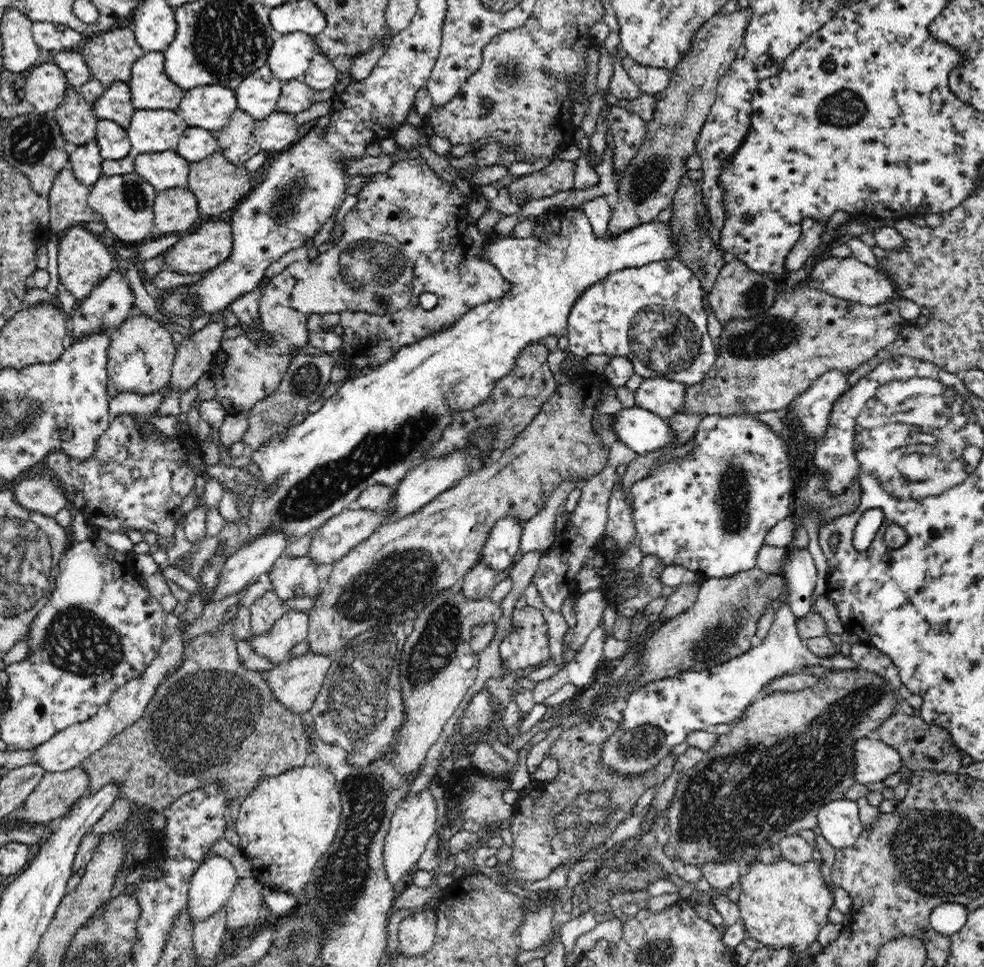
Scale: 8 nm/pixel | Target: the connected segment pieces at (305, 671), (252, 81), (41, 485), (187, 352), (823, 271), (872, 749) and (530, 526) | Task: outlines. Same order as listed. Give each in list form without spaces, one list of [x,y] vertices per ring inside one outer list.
[[[307,652],[302,656],[293,657],[288,662],[278,664],[270,671],[262,671],[262,677],[269,682],[270,689],[273,691],[278,702],[282,702],[287,709],[296,714],[306,712],[314,705],[318,694],[321,692],[326,672],[330,668],[331,657],[322,654]]]
[[[262,66],[246,78],[235,92],[238,109],[246,112],[255,122],[279,111],[281,84],[273,78],[270,67]]]
[[[35,475],[15,484],[14,497],[26,509],[51,517],[62,508],[71,507],[64,489],[56,478],[48,475]]]
[[[224,319],[206,323],[202,329],[186,337],[177,346],[175,360],[172,364],[172,370],[170,370],[170,382],[168,382],[167,385],[170,387],[170,394],[164,396],[164,400],[162,400],[160,408],[158,408],[158,412],[154,415],[173,414],[174,416],[178,416],[181,414],[180,397],[186,390],[194,386],[202,375],[208,373],[210,366],[215,360],[215,355],[220,351],[220,342],[226,329]]]
[[[822,252],[811,271],[810,284],[830,293],[832,296],[866,306],[880,306],[884,302],[895,301],[894,285],[886,274],[872,266],[860,262],[856,257],[838,258]]]
[[[868,737],[858,738],[852,748],[852,775],[860,784],[883,782],[890,774],[898,772],[902,763],[895,748]]]
[[[562,480],[549,497],[545,498],[542,510],[523,524],[519,542],[519,549],[523,551],[523,554],[536,551],[545,554],[550,549],[554,542],[553,527],[558,506],[566,500],[574,488],[576,488],[575,480]]]

